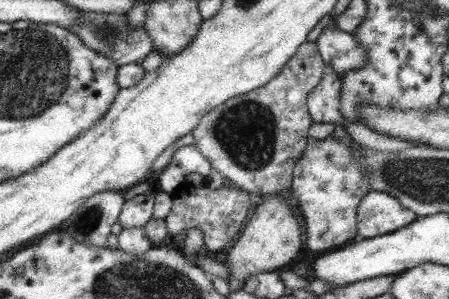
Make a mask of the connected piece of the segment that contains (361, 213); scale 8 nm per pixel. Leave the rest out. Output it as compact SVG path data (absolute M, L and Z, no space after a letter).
M369 191L357 207L357 237L371 239L393 233L417 221L417 215L405 209L387 193Z

